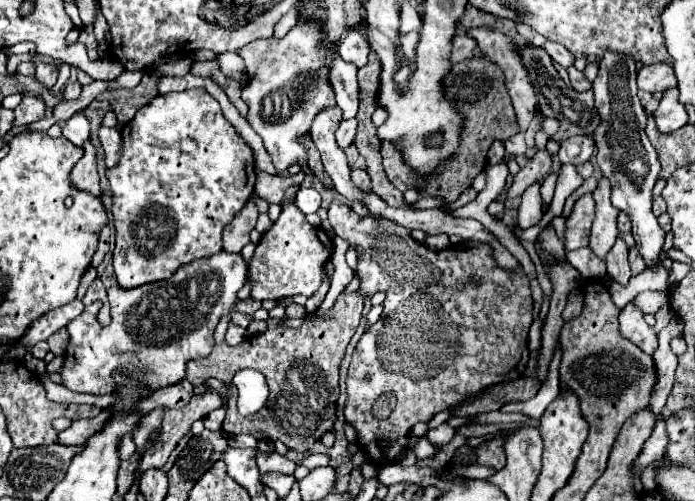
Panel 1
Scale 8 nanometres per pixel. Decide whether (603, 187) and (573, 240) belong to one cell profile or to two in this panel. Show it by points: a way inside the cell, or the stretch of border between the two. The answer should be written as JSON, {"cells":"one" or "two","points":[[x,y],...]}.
{"cells":"two","points":[[588,247],[596,211],[596,201],[594,200],[592,194]]}

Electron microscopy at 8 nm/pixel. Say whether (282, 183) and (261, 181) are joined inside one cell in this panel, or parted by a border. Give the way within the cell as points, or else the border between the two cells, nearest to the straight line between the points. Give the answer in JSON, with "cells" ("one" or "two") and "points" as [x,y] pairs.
{"cells":"one","points":[[271,185]]}

